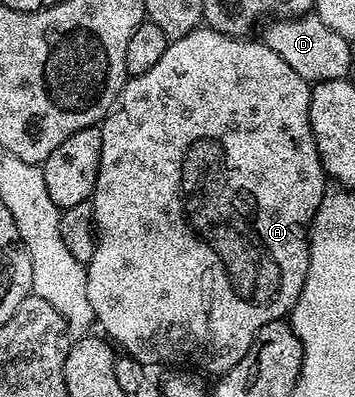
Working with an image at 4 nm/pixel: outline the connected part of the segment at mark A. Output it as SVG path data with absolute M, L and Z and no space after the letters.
M201 25L196 30L186 33L186 37L171 40L166 53L162 53L162 58L147 73L133 75L129 78L122 89L116 106L109 111L103 123L99 124L100 136L102 137L102 157L98 165L96 187L92 191L90 200L92 204L92 221L96 232L96 248L94 249L94 257L86 264L88 268L86 293L90 297L90 306L92 306L96 314L96 323L98 327L101 327L99 330L125 356L137 359L145 365L152 365L152 363L196 362L202 370L213 371L213 376L219 377L225 371L234 369L234 365L238 365L238 361L242 361L242 357L246 357L250 345L254 345L254 337L258 333L258 329L262 329L262 325L270 325L270 321L275 319L284 319L291 312L292 306L298 301L298 297L302 293L302 285L306 281L306 273L308 272L308 226L316 215L316 210L326 190L324 166L318 157L314 133L310 129L310 93L312 88L307 79L298 77L298 73L294 73L294 69L290 69L290 65L286 65L286 61L282 61L282 57L278 57L278 53L274 53L274 49L270 49L263 41L256 40L255 43L254 40L255 38L252 37L223 35L213 31L207 25Z

